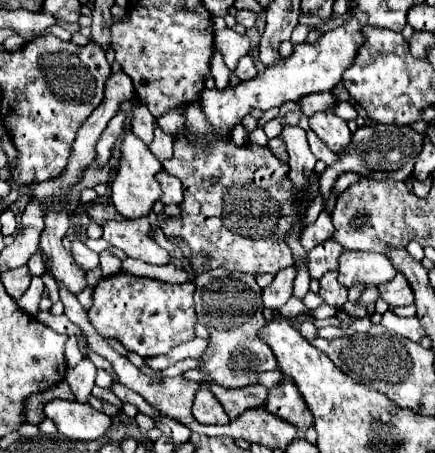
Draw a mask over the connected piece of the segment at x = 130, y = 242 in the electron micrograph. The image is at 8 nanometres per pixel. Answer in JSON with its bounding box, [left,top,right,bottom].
[104,219,168,265]

